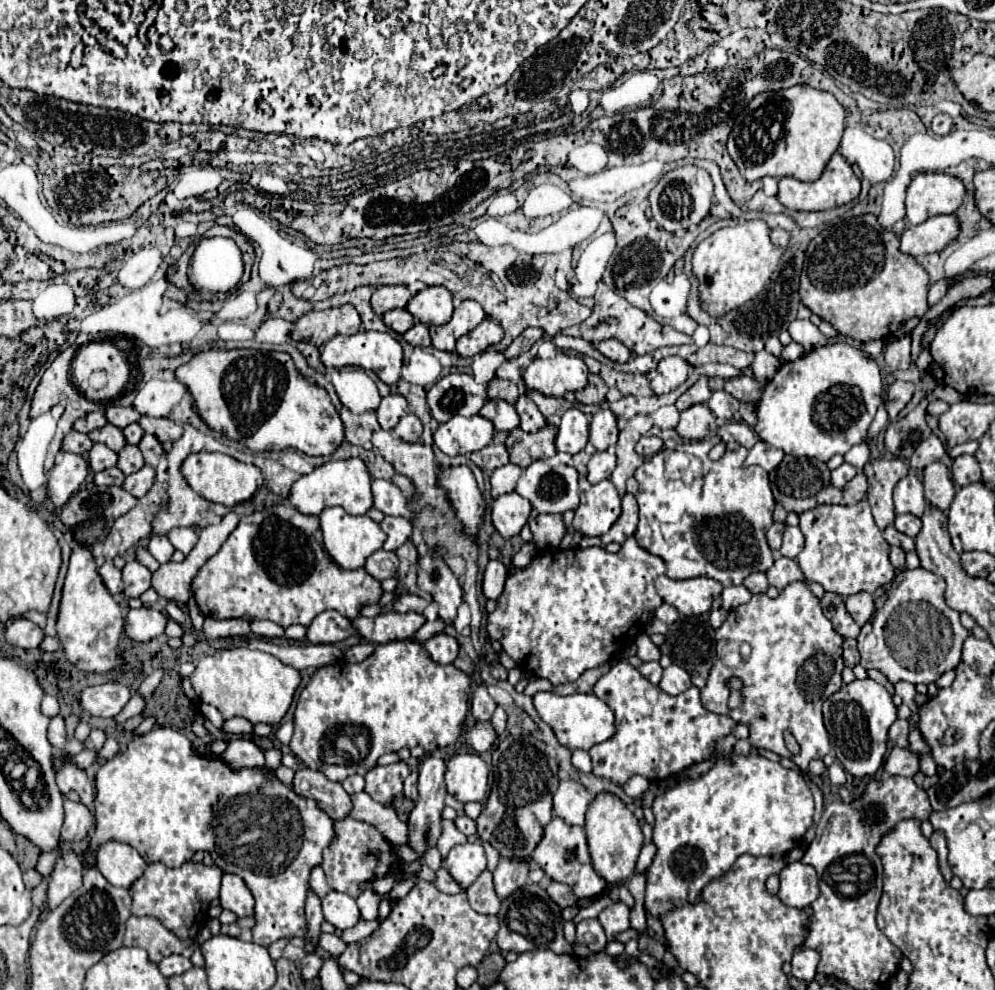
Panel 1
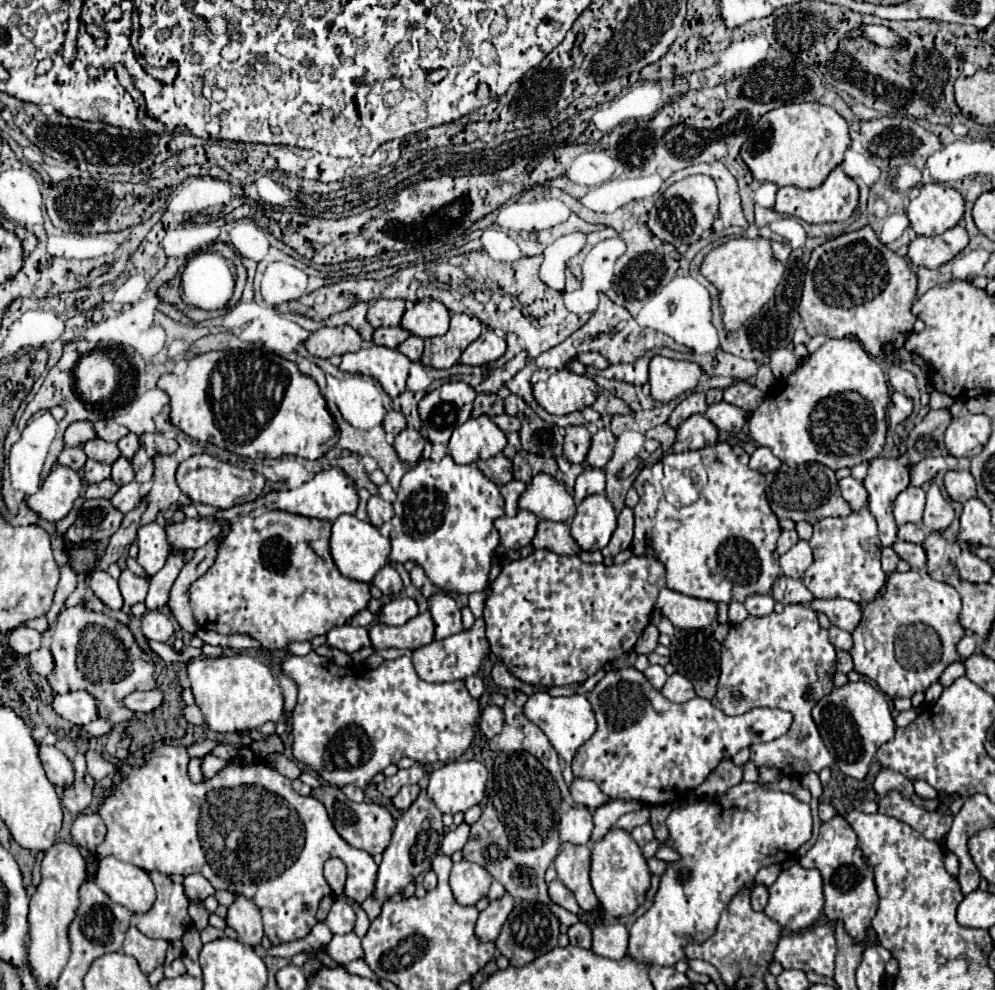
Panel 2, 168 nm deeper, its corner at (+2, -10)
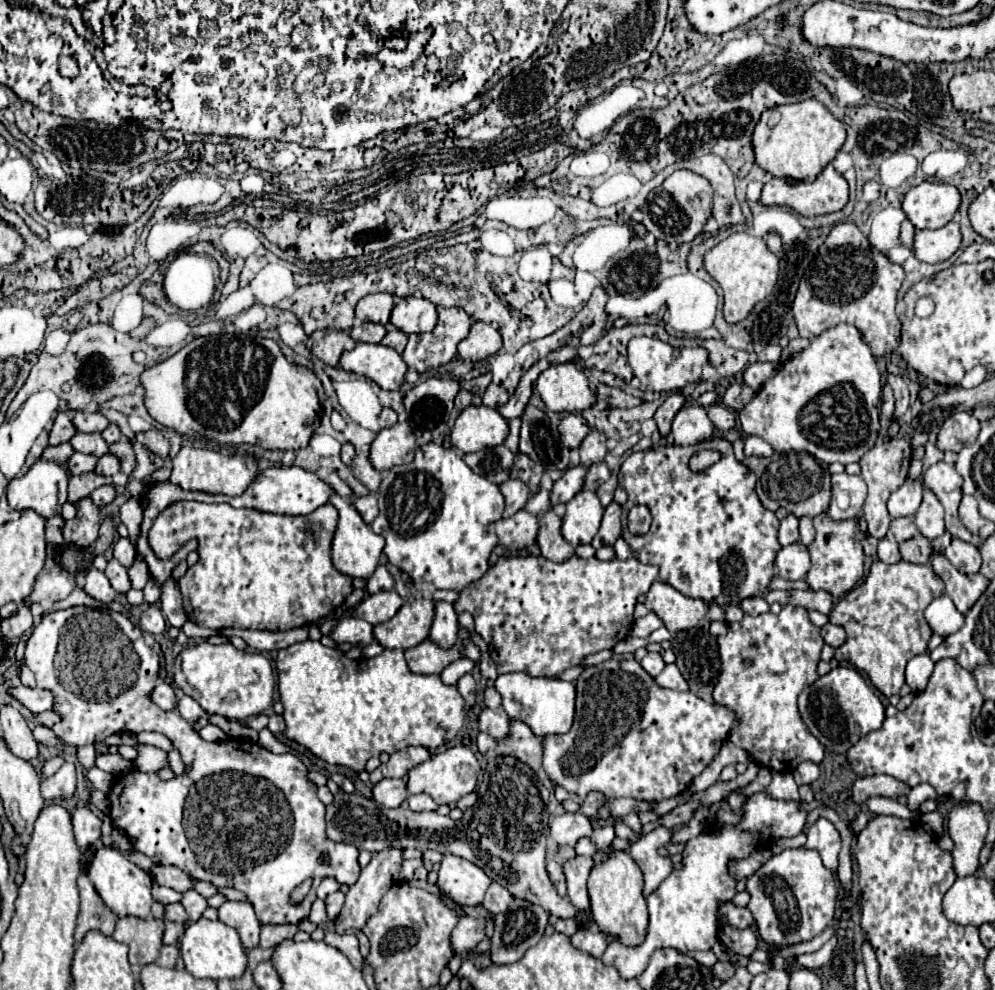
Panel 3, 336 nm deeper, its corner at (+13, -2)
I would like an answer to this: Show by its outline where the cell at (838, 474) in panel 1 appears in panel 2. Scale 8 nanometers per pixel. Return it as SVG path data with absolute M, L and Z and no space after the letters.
M849 476L849 478L843 478L839 482L839 486L841 486L841 494L843 494L845 502L851 506L853 512L859 512L861 508L867 506L867 490L865 490L863 482Z

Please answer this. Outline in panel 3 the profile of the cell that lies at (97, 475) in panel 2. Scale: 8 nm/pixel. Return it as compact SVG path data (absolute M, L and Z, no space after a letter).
M74 452L72 458L68 460L68 470L70 474L84 474L84 472L92 472L96 468L98 458L92 454L82 454L82 452Z

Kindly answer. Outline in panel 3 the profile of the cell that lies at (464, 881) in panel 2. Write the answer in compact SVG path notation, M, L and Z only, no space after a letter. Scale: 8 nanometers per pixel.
M452 854L442 858L438 870L438 888L458 904L466 908L482 904L488 886L490 878L476 864Z

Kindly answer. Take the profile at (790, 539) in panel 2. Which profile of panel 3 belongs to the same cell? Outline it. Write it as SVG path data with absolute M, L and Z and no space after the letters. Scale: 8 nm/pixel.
M788 514L782 522L780 522L780 528L778 528L778 542L782 546L788 546L792 542L798 540L798 518Z

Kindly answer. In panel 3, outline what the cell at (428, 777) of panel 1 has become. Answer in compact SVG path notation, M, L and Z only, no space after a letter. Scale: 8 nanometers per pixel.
M386 848L386 850L380 850L380 852L374 854L374 858L368 862L368 866L362 868L358 882L354 886L350 886L350 892L346 894L346 904L344 904L340 916L334 922L334 928L340 934L344 934L344 932L350 932L350 934L360 932L360 928L366 924L368 916L372 916L376 912L382 896L398 882L402 862L404 862L402 848Z

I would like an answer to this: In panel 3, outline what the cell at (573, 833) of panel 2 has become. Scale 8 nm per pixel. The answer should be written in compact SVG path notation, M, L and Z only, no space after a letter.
M564 812L550 820L550 836L558 844L574 846L574 842L582 836L592 834L592 824L582 812Z

